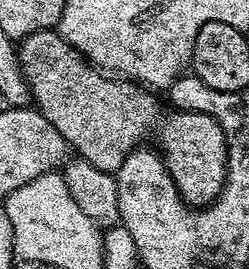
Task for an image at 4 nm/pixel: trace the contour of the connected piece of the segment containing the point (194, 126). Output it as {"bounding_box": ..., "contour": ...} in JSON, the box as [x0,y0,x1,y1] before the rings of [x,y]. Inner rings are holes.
{"bounding_box":[17,30,226,206],"contour":[[[47,30],[28,34],[17,45],[20,66],[24,70],[24,78],[30,87],[30,98],[33,107],[38,109],[60,134],[70,143],[71,149],[81,159],[92,162],[96,170],[117,173],[118,168],[149,136],[158,139],[157,151],[160,153],[164,167],[170,173],[172,182],[176,186],[181,203],[186,206],[205,206],[217,200],[222,187],[226,185],[226,135],[220,122],[214,116],[203,112],[184,112],[170,110],[165,116],[162,104],[157,100],[151,89],[125,78],[115,78],[100,68],[94,67],[86,57],[81,56],[63,36],[57,31]]]}

